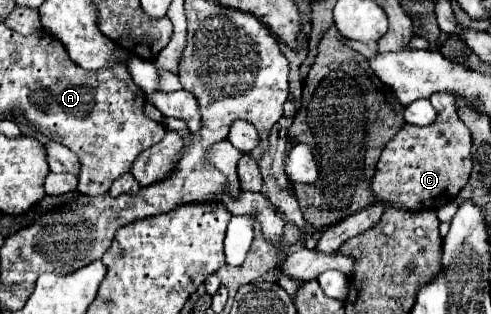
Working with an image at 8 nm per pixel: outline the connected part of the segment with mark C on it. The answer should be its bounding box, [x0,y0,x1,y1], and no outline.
[373,92,471,210]

